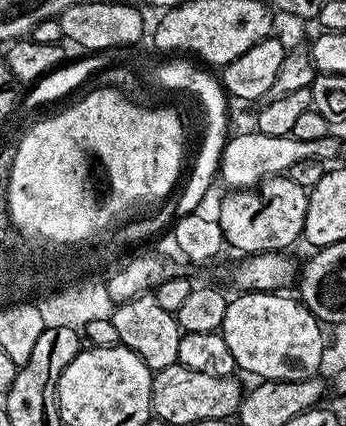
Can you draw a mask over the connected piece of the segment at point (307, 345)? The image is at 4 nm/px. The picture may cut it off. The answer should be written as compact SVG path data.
M247 291L238 293L227 302L224 321L220 334L228 341L228 349L232 349L235 368L239 372L247 371L250 375L258 375L259 380L275 379L281 383L313 379L323 370L322 336L323 324L297 298L286 293L272 291Z

